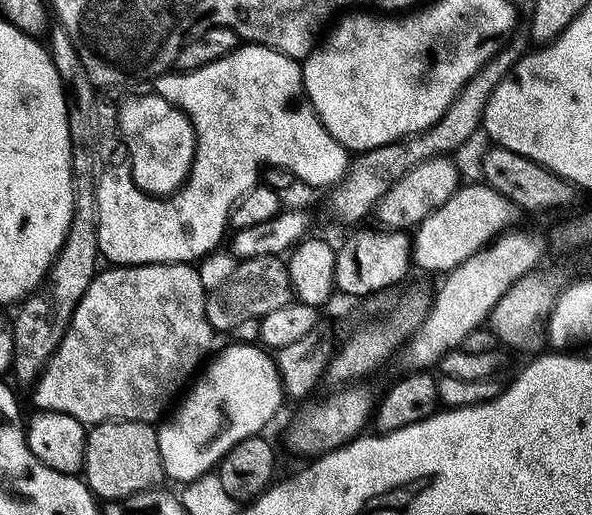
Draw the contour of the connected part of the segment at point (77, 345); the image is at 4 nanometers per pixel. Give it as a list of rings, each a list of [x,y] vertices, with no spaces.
[[[143,263],[140,265],[113,265],[110,267],[113,267],[110,271],[104,272],[102,270],[91,280],[89,287],[83,293],[83,297],[77,302],[77,308],[73,310],[73,316],[63,341],[55,349],[55,353],[49,359],[44,371],[42,371],[40,379],[32,388],[32,391],[34,390],[33,399],[38,403],[36,406],[42,411],[62,411],[86,425],[123,419],[132,423],[153,423],[162,418],[160,415],[165,410],[167,410],[166,412],[170,410],[171,404],[182,394],[186,384],[198,374],[199,368],[206,362],[207,356],[210,354],[209,346],[213,343],[213,327],[209,324],[208,317],[205,316],[207,292],[200,284],[198,268],[187,263]]]

